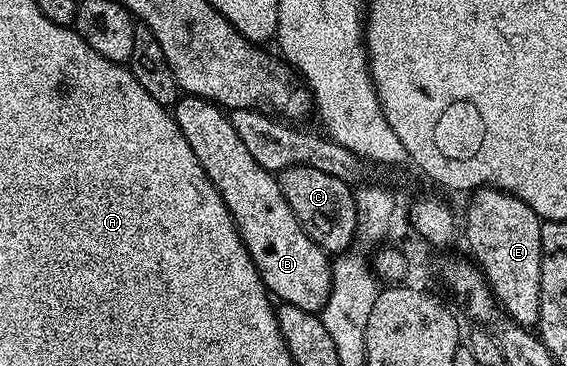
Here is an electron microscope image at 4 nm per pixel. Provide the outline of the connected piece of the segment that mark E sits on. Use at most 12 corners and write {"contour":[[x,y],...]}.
{"contour":[[499,188],[467,204],[467,248],[510,323],[541,314],[541,221]]}

